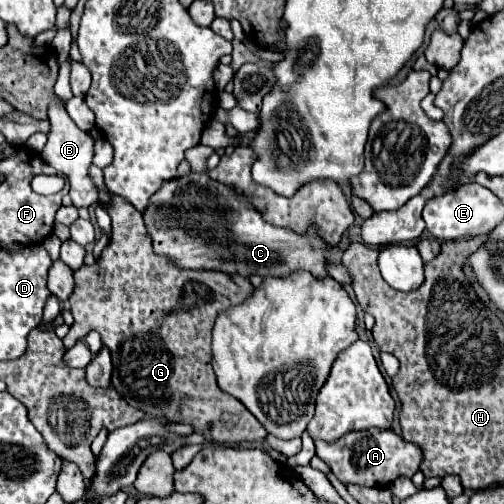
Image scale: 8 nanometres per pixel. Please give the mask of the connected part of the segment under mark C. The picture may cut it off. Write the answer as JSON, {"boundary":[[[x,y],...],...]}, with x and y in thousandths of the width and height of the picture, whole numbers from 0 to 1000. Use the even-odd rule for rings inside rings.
{"boundary":[[[375,341],[359,353],[339,353],[319,365],[319,373],[296,393],[296,409],[284,417],[288,452],[300,468],[304,500],[327,508],[351,532],[371,536],[431,536],[470,548],[514,544],[522,552],[546,548],[565,552],[589,536],[613,536],[625,552],[649,552],[649,504],[657,488],[629,464],[629,448],[613,444],[609,460],[585,460],[577,452],[554,452],[526,440],[522,421],[510,417],[498,393],[470,381],[462,369],[446,369],[407,341]]]}

